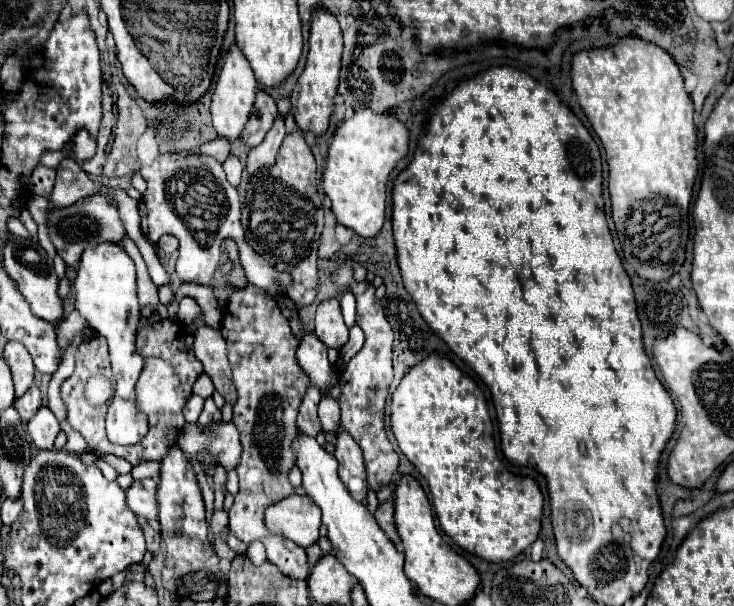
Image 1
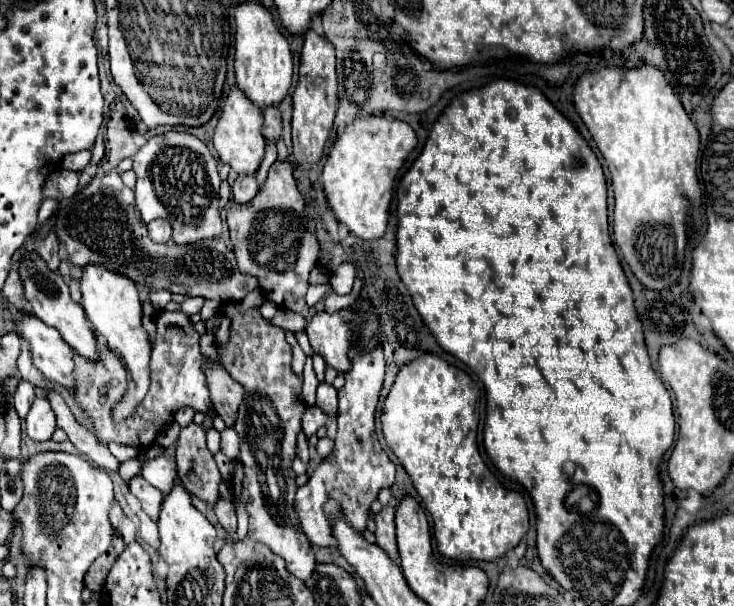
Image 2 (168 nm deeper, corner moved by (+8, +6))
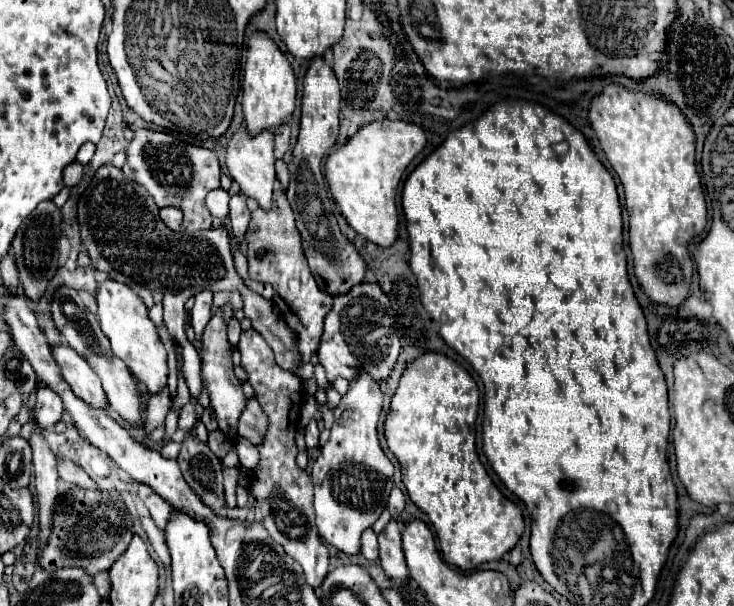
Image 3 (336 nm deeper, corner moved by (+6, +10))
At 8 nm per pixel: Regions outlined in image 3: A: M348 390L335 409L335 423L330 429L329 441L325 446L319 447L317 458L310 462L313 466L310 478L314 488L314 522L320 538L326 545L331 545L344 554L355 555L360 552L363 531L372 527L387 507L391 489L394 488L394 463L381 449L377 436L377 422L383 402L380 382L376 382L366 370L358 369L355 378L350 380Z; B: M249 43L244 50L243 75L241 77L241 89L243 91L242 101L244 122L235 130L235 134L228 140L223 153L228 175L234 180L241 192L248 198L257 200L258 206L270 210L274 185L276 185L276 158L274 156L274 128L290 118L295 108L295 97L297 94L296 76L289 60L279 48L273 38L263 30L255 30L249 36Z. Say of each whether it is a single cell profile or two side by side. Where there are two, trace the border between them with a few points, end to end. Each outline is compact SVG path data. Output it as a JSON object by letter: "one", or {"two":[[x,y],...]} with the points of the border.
{"A":"one","B":{"two":[[244,122],[251,134],[255,134],[265,128],[272,130]]}}

